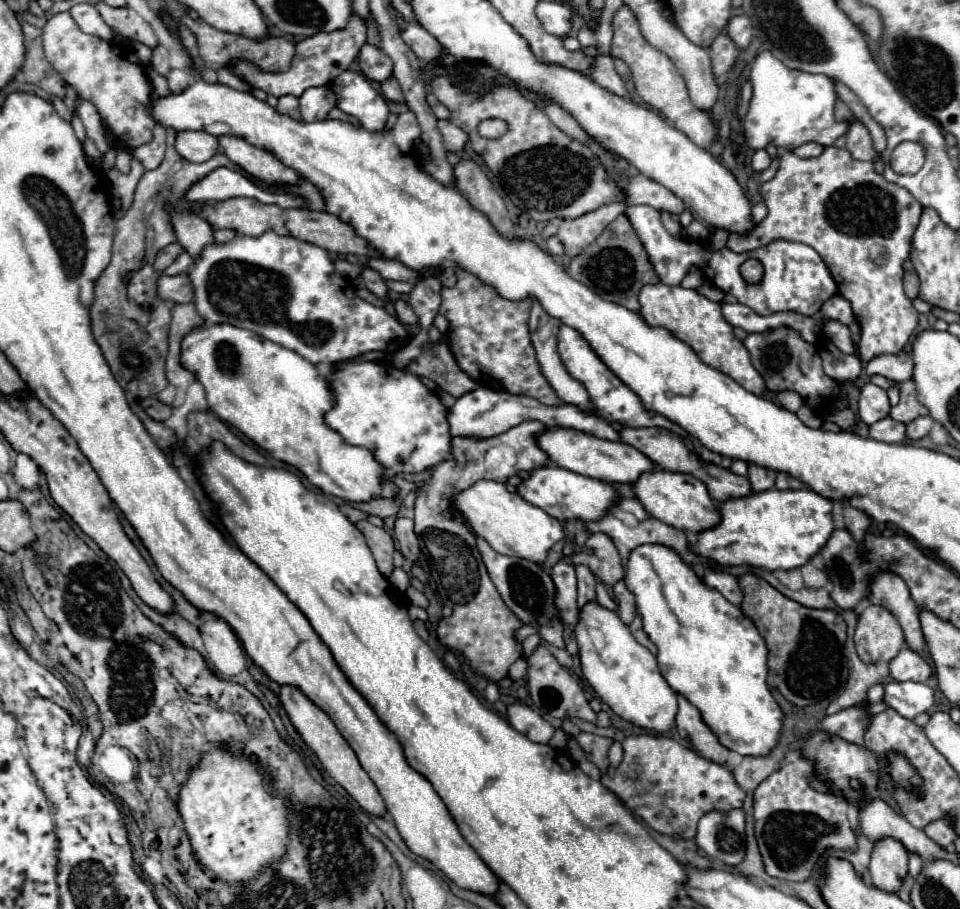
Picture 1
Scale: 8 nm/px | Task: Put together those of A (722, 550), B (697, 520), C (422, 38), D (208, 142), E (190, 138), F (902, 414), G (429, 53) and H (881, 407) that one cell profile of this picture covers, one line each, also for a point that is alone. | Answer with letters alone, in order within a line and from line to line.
A
B
C G
D E
F
H

